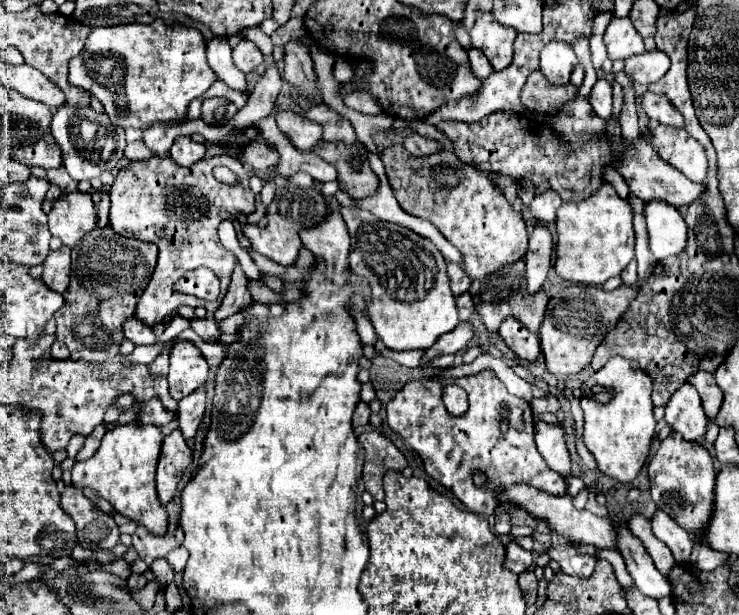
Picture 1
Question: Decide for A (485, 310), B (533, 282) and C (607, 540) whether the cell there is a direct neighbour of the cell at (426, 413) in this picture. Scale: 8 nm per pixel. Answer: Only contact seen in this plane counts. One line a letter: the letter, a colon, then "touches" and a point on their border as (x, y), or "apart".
A: apart
B: apart
C: touches (533, 487)

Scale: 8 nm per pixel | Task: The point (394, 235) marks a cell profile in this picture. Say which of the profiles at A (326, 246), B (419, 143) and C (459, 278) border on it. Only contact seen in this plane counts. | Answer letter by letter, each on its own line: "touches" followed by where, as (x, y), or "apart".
A: touches (347, 233)
B: apart
C: touches (449, 281)

